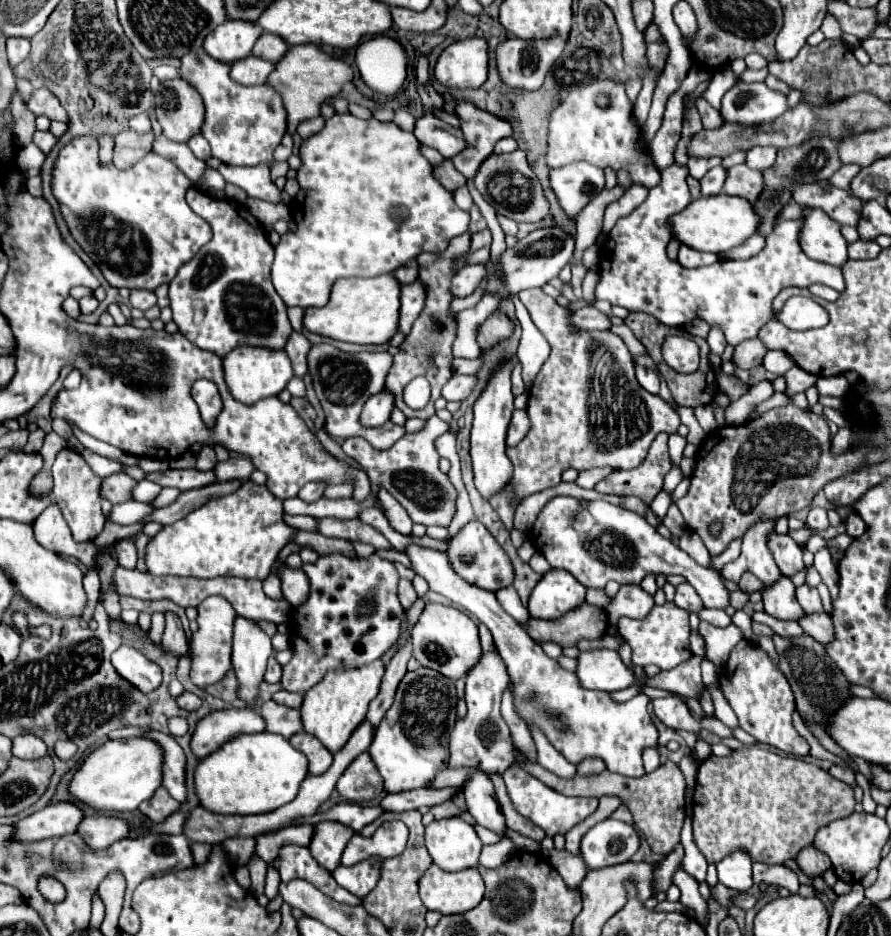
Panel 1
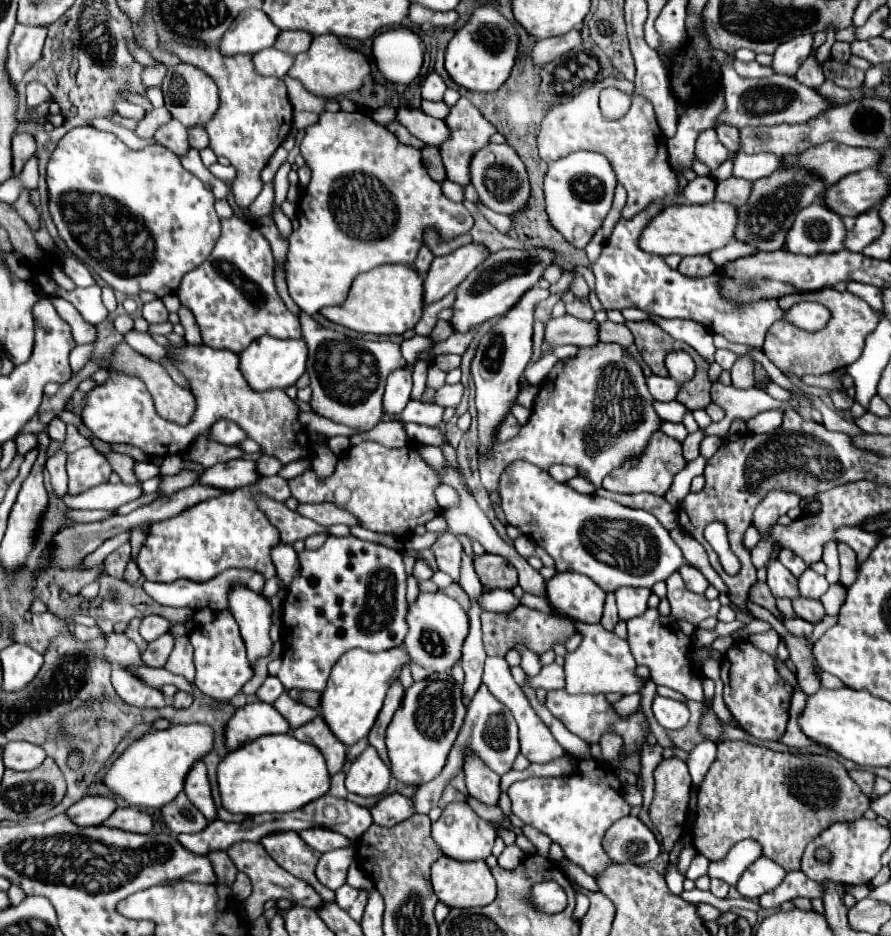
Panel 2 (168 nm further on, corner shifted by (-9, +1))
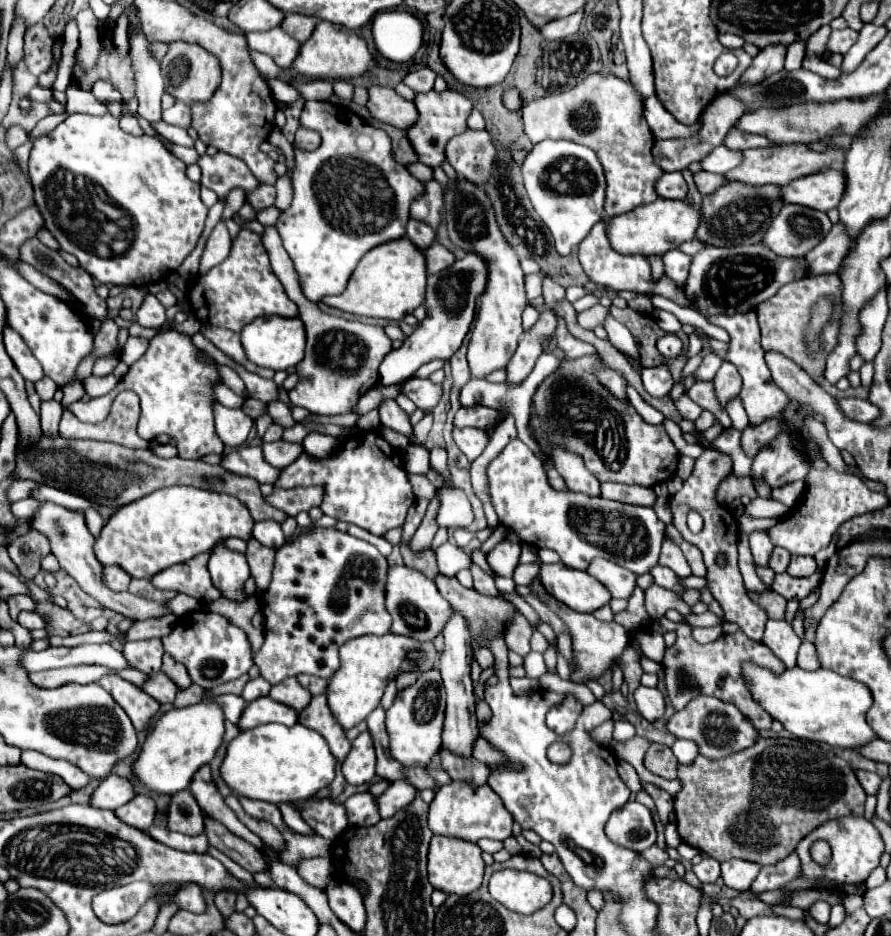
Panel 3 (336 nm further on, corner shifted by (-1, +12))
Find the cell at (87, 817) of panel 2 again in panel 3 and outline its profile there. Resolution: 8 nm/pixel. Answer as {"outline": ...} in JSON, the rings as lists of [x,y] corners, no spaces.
{"outline":[[[111,774],[109,778],[105,778],[97,786],[97,790],[95,790],[93,798],[91,798],[91,806],[117,810],[119,806],[131,802],[131,798],[135,798],[135,796],[137,796],[135,786],[127,778]]]}

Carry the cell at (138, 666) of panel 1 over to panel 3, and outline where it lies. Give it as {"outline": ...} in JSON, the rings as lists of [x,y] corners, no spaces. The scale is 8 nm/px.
{"outline":[[[107,676],[101,678],[99,682],[113,698],[115,702],[127,712],[127,716],[131,718],[133,726],[139,732],[145,732],[151,718],[159,712],[159,702],[155,702],[151,696],[143,694],[143,690],[139,690],[137,686],[133,686],[131,682],[119,678],[119,676]]]}

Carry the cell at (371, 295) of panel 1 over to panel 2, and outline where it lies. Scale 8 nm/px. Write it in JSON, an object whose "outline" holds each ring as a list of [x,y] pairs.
{"outline":[[[381,265],[373,271],[357,275],[349,297],[339,307],[323,307],[319,313],[329,321],[371,335],[401,335],[413,329],[423,311],[423,281],[409,265]]]}

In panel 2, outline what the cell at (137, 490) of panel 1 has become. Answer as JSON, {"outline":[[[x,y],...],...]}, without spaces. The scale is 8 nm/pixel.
{"outline":[[[103,483],[95,489],[89,489],[87,493],[81,493],[79,497],[65,495],[63,503],[71,509],[119,509],[121,505],[141,497],[141,483],[125,485],[125,483]]]}

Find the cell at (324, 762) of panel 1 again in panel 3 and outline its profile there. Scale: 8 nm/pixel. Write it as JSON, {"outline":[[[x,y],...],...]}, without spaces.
{"outline":[[[313,696],[313,700],[309,702],[309,706],[305,710],[299,712],[299,724],[319,732],[327,744],[331,754],[343,762],[345,756],[351,750],[351,742],[345,736],[345,730],[341,728],[341,724],[337,722],[337,718],[333,716],[329,704],[327,704],[327,696]]]}

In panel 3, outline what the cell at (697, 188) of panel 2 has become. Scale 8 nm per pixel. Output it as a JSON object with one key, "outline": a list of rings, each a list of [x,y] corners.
{"outline":[[[681,172],[675,174],[661,174],[655,182],[655,192],[659,198],[667,200],[685,200],[687,196],[687,182],[683,180]]]}

